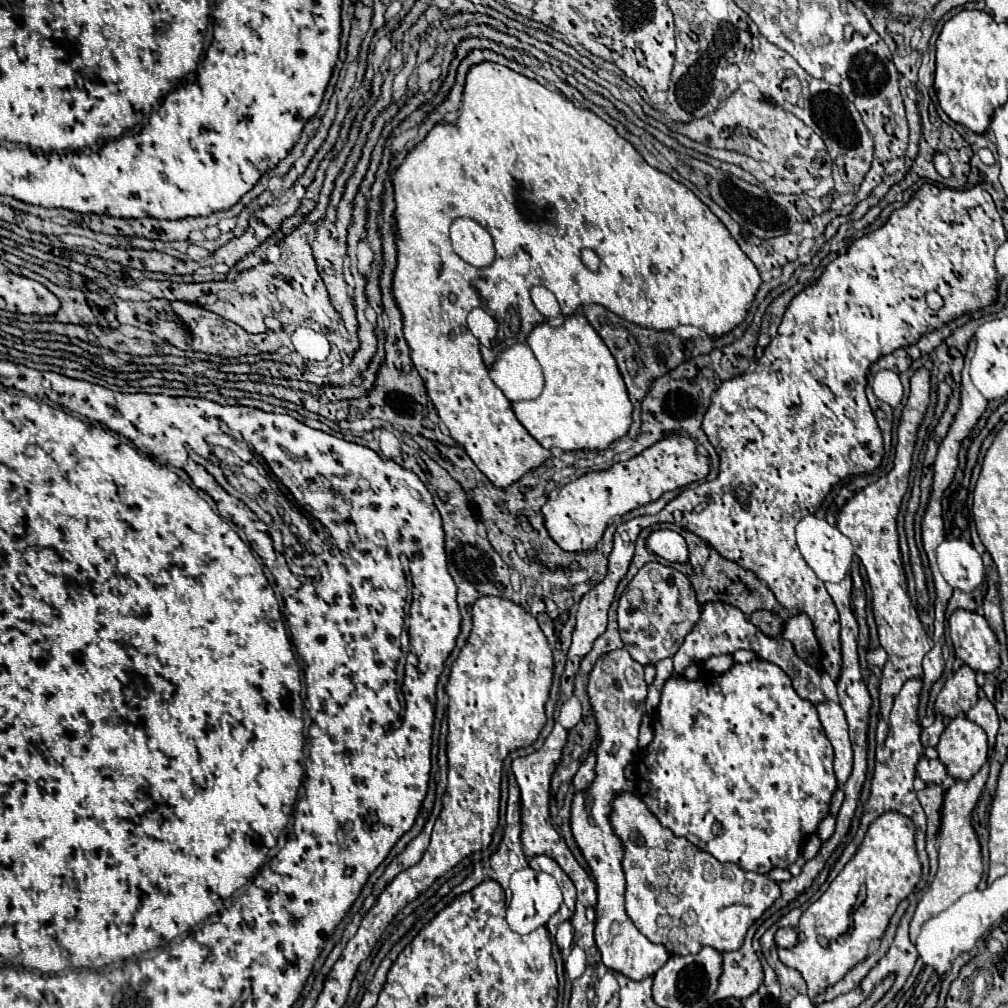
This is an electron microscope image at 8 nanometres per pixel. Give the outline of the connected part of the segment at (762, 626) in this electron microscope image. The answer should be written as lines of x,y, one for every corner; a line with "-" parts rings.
755,611
749,615
749,621
767,637
779,637
783,629
783,619
771,611

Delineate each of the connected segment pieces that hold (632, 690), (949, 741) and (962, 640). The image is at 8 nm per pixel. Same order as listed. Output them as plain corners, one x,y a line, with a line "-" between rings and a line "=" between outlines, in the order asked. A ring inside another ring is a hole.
625,649
611,651
595,663
589,677
589,697
595,711
595,719
601,729
601,743
597,749
595,779
585,791
577,791
571,805
571,831
573,837
591,867
597,883
597,921
595,921
595,941
603,955
605,967
631,977
635,981
651,977
659,967
665,965
669,953
665,945
651,943
627,917
623,907
625,875
621,867
623,843
615,837
611,829
611,801
619,793
635,793
633,781
627,781
623,769
637,755
637,735
643,717
643,703
647,697
647,683
643,679
643,665
631,659
=
957,715
945,727
937,751
947,773
967,781
987,761
987,735
965,715
=
965,609
953,611
949,619
949,633
955,655
973,671
993,673
1001,665
997,637
983,615

